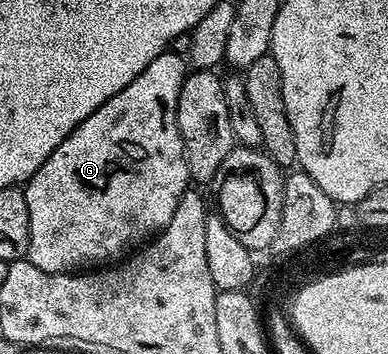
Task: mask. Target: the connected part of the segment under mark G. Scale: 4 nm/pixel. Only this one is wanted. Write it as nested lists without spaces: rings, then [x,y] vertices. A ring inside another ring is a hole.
[[[167,51],[156,59],[152,59],[152,63],[148,63],[148,67],[144,67],[144,71],[140,71],[140,75],[136,75],[136,79],[132,79],[132,83],[128,83],[128,87],[124,87],[122,91],[112,95],[112,99],[108,99],[96,112],[88,115],[88,119],[84,119],[84,123],[80,123],[74,128],[68,135],[68,139],[64,139],[64,143],[60,143],[60,147],[56,147],[56,151],[52,151],[52,155],[48,155],[48,159],[36,171],[36,175],[32,175],[29,181],[25,182],[24,192],[28,203],[28,227],[30,228],[30,246],[26,257],[36,267],[40,267],[40,271],[75,274],[79,271],[90,271],[95,267],[117,262],[119,259],[125,258],[135,247],[149,242],[151,238],[161,233],[163,227],[170,222],[176,211],[176,203],[180,203],[182,194],[191,184],[184,143],[178,126],[178,100],[187,72],[188,61],[183,54]]]

